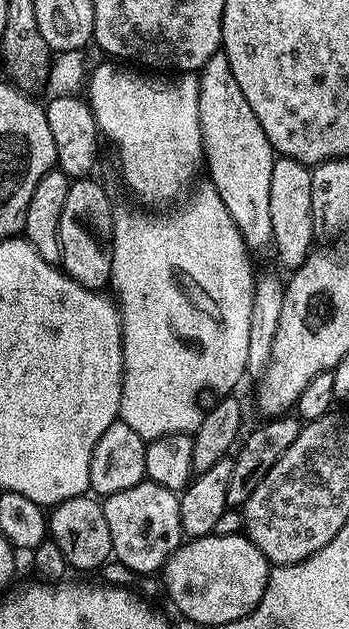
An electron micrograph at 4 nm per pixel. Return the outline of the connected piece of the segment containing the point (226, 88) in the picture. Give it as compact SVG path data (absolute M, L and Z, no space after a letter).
M218 50L209 59L205 67L200 69L199 79L199 122L201 123L201 142L203 145L203 164L209 167L208 183L223 198L223 206L231 214L233 224L241 232L246 245L256 250L262 244L272 241L271 234L271 170L275 153L267 134L263 134L263 126L259 126L259 118L255 118L255 110L251 110L251 102L239 90L239 82L231 74L231 66L227 62L224 51Z

